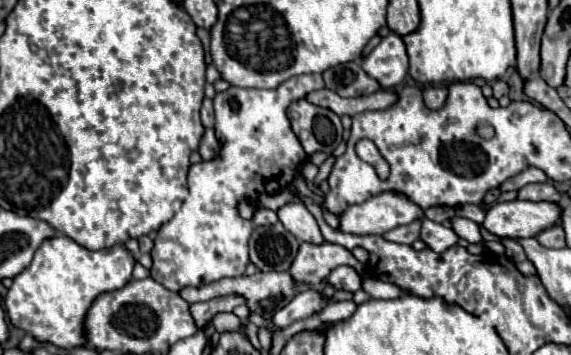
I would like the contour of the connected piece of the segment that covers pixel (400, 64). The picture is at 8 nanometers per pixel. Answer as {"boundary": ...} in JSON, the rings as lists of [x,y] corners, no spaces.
{"boundary":[[[389,33],[383,41],[363,57],[363,71],[375,77],[383,89],[397,87],[409,73],[409,55],[403,39],[397,33]]]}

